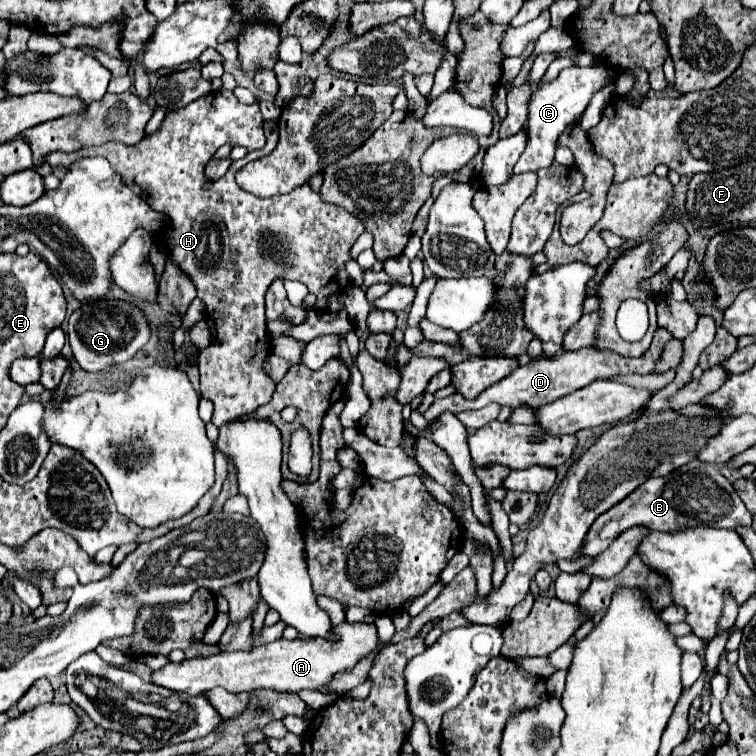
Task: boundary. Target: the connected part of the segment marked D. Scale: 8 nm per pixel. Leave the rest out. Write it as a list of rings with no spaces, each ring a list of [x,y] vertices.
[[[658,329],[652,341],[652,353],[644,353],[642,357],[622,357],[618,353],[612,351],[598,351],[594,347],[586,347],[580,351],[572,351],[572,353],[562,353],[556,355],[554,359],[540,359],[540,361],[530,361],[522,367],[518,367],[514,373],[510,373],[508,377],[504,377],[504,381],[494,383],[492,387],[484,389],[484,393],[480,393],[480,397],[476,397],[472,401],[472,409],[482,409],[488,403],[498,403],[498,405],[508,405],[510,409],[516,409],[520,405],[532,405],[532,407],[542,407],[552,403],[554,399],[564,397],[566,393],[574,393],[576,389],[582,389],[584,385],[590,385],[596,379],[606,379],[606,377],[614,377],[614,375],[628,375],[628,373],[652,373],[660,351],[664,347],[664,343],[672,339],[672,335],[668,335],[666,331]]]

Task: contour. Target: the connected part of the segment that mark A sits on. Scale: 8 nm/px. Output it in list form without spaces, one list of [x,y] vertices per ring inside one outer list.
[[[344,621],[334,631],[340,635],[338,641],[306,639],[306,637],[298,637],[294,641],[278,639],[274,643],[256,647],[252,651],[230,651],[210,657],[194,657],[194,659],[184,659],[178,665],[168,663],[152,673],[152,683],[188,695],[204,695],[214,687],[224,687],[228,693],[242,693],[242,691],[250,693],[256,689],[298,693],[302,689],[318,689],[326,685],[338,671],[352,669],[362,657],[376,651],[378,635],[374,625],[366,623],[352,625]]]

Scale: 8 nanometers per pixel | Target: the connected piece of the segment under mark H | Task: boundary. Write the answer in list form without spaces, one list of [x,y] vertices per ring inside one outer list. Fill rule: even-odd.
[[[220,91],[220,93],[210,93],[206,97],[200,97],[185,107],[173,109],[154,133],[145,136],[136,145],[127,146],[118,141],[108,141],[100,147],[78,149],[74,153],[58,151],[46,157],[46,163],[50,167],[58,167],[58,165],[70,167],[76,159],[102,155],[110,161],[110,165],[116,171],[120,171],[120,175],[124,177],[124,181],[128,183],[132,191],[136,191],[154,211],[160,211],[170,217],[165,240],[164,235],[162,236],[162,247],[166,249],[170,261],[182,273],[186,273],[196,285],[198,299],[206,305],[206,317],[214,321],[216,333],[218,333],[216,341],[212,341],[200,353],[200,359],[198,359],[200,395],[214,403],[212,423],[216,427],[244,413],[250,413],[272,399],[274,381],[262,371],[262,363],[270,355],[270,337],[266,331],[266,315],[264,315],[264,291],[268,289],[268,285],[272,285],[276,277],[300,281],[308,287],[310,293],[316,295],[314,309],[318,313],[326,313],[328,299],[348,287],[346,263],[352,259],[350,247],[364,233],[364,225],[360,223],[360,219],[348,213],[344,207],[326,203],[320,197],[320,193],[312,191],[310,183],[300,185],[300,189],[294,189],[292,193],[274,195],[270,199],[258,199],[252,193],[246,193],[244,189],[240,189],[234,181],[236,171],[240,171],[248,161],[268,155],[268,151],[272,151],[276,145],[278,145],[278,123],[264,121],[264,131],[262,131],[262,115],[260,115],[258,103],[244,105],[234,97],[234,93]],[[224,143],[242,145],[250,153],[244,159],[234,161],[228,173],[224,175],[224,179],[218,179],[212,183],[206,179],[204,167],[214,155],[214,151],[222,147]]]

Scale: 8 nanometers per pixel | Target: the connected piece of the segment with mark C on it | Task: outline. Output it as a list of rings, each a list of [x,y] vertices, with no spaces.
[[[596,65],[596,67],[570,67],[562,69],[554,81],[538,81],[532,87],[532,95],[528,101],[528,117],[526,117],[526,147],[520,155],[514,173],[526,173],[526,171],[538,171],[542,167],[548,167],[554,163],[554,151],[558,137],[564,133],[564,129],[572,123],[576,123],[592,95],[606,83],[612,81],[610,67]]]

